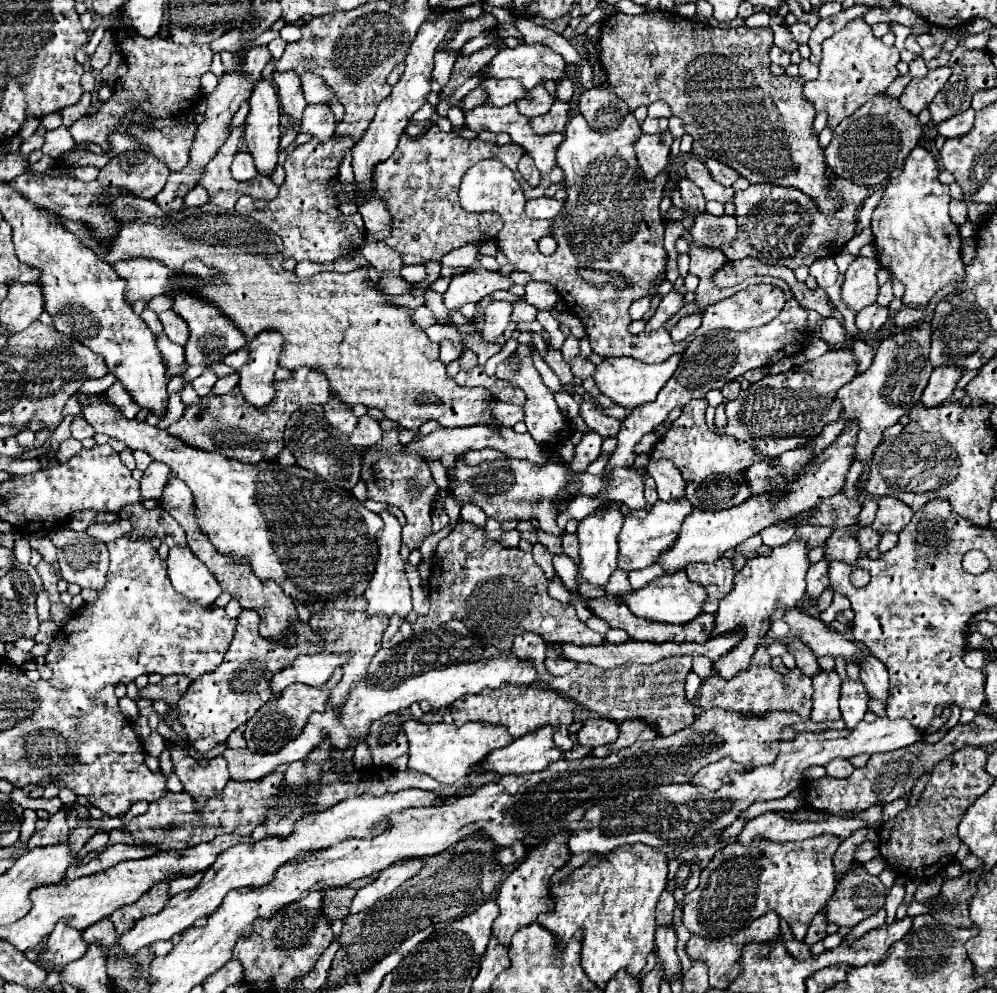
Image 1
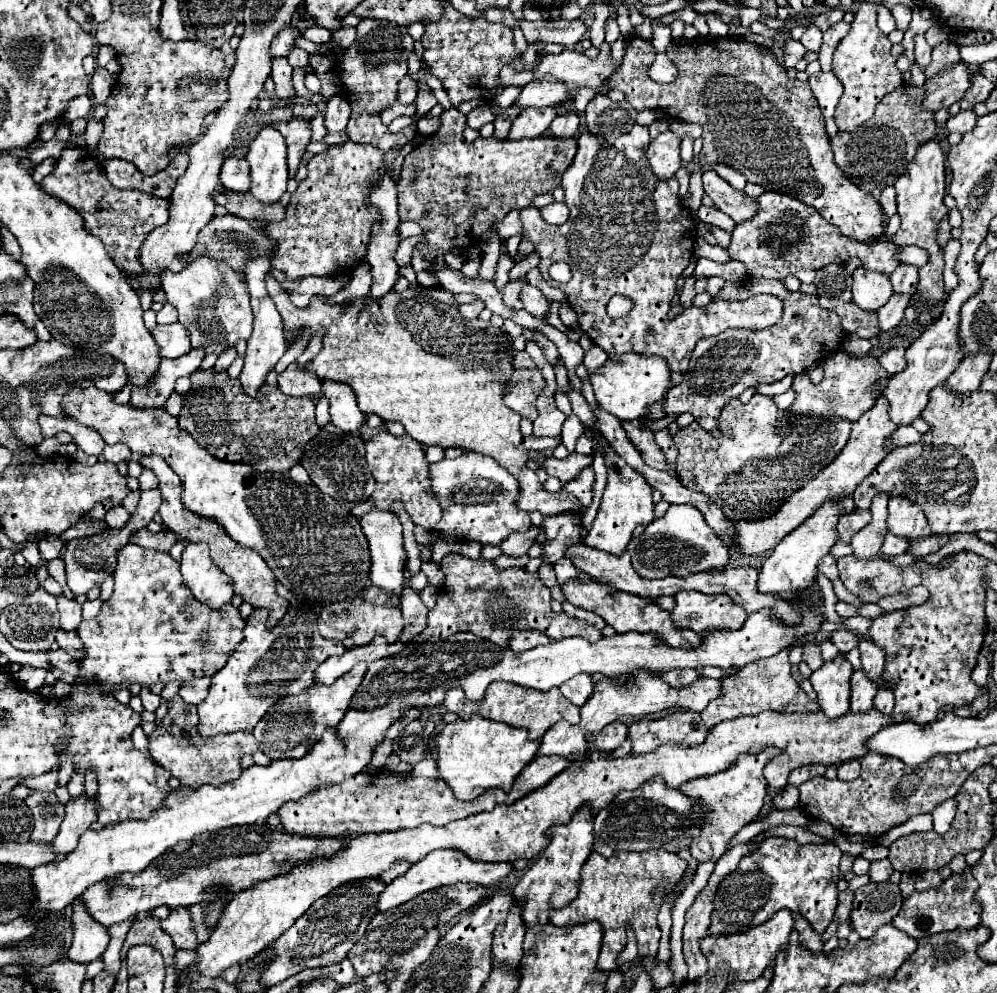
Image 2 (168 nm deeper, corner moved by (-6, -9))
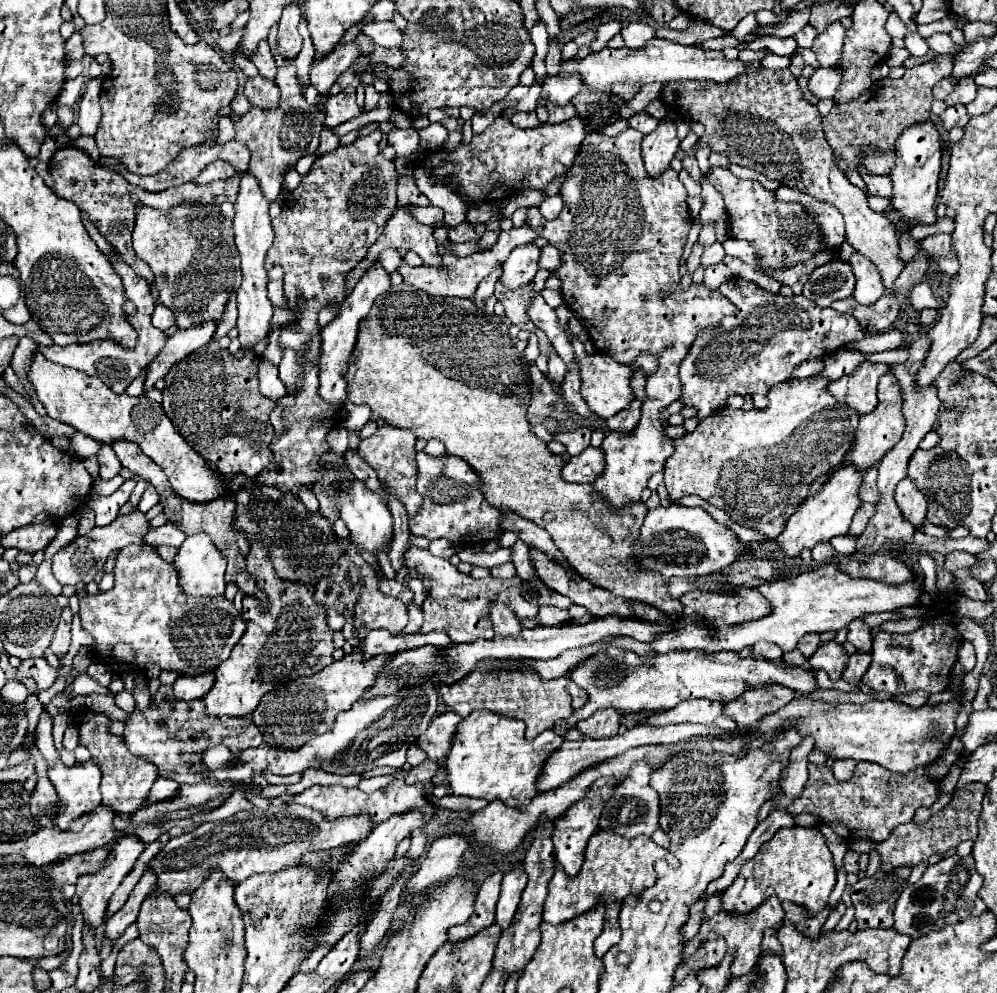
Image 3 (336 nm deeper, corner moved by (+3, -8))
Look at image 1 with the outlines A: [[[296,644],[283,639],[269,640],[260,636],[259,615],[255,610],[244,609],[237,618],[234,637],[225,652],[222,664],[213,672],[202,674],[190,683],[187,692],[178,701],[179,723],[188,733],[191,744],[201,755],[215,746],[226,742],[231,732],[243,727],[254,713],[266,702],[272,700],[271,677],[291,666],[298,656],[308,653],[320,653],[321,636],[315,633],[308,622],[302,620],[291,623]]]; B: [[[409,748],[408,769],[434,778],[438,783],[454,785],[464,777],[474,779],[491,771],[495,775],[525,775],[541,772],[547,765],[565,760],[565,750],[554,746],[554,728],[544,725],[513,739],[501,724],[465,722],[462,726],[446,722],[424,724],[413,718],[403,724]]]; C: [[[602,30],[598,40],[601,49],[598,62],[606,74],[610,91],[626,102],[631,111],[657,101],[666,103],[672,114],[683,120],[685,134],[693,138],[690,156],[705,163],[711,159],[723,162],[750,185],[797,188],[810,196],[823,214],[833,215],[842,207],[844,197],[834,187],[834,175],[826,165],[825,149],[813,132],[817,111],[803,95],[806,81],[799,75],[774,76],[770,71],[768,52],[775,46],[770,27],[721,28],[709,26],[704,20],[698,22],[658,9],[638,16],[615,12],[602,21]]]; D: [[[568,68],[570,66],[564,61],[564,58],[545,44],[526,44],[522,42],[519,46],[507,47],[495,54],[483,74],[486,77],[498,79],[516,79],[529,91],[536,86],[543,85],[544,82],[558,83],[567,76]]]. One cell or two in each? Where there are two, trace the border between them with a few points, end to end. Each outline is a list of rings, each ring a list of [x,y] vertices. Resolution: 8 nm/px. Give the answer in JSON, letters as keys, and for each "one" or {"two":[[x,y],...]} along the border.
{"A":"one","B":{"two":[[513,741],[504,747],[494,749],[467,776]]},"C":"one","D":"one"}

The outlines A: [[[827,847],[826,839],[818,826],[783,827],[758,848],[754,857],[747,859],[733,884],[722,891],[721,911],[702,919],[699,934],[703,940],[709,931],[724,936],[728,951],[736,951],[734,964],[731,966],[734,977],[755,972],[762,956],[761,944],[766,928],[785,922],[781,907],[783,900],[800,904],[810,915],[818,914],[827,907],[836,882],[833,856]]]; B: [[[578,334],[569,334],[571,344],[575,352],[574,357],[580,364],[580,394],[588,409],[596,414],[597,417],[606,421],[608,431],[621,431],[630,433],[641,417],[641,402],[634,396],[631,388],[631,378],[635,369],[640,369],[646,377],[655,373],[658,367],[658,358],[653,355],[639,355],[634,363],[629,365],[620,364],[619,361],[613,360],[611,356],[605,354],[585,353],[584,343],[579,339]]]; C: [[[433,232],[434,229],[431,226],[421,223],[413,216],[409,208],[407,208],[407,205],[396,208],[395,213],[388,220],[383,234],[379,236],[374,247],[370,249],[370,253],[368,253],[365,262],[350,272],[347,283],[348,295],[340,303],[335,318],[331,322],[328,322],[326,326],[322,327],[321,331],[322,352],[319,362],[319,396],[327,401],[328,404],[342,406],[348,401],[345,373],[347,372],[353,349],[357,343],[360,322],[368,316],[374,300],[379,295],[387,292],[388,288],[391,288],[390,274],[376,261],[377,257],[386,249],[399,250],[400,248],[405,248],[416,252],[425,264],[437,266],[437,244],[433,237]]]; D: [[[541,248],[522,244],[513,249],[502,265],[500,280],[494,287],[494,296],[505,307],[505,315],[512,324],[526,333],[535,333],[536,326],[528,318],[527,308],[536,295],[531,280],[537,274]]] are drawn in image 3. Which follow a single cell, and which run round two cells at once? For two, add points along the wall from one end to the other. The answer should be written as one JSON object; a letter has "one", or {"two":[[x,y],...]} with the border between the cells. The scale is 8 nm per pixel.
{"A":{"two":[[782,900],[776,895],[771,894],[757,907],[745,913],[730,914],[721,911]]},"B":{"two":[[634,396],[621,411],[617,411],[605,420]]},"C":{"two":[[376,261],[359,277],[349,293]]},"D":{"two":[[499,281],[509,288],[529,283]]}}

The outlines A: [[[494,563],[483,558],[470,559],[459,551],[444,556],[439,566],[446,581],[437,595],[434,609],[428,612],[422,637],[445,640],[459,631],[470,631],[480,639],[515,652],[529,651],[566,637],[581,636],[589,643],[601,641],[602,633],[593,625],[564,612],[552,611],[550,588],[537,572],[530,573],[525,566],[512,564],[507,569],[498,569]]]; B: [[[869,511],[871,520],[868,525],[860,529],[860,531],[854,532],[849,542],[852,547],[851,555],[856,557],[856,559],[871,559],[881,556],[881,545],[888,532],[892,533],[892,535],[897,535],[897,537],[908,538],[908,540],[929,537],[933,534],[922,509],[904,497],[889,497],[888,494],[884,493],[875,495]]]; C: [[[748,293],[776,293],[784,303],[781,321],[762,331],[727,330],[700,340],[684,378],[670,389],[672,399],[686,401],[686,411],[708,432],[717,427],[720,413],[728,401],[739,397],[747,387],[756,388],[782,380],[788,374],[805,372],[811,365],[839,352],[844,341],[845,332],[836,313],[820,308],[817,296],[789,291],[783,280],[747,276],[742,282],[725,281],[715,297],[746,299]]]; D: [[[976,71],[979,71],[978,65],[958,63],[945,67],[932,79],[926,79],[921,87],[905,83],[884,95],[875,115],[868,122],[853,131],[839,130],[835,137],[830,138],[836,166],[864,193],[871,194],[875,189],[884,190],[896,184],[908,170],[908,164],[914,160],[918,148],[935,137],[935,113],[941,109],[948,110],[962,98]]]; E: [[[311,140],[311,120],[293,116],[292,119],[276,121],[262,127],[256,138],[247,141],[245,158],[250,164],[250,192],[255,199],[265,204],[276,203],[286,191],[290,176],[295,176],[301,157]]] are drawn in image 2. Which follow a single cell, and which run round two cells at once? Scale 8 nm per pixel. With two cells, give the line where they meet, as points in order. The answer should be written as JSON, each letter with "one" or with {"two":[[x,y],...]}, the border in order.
{"A":{"two":[[551,639],[538,631],[515,631],[509,638],[509,647]]},"B":{"two":[[889,497],[886,503],[886,528],[889,531]]},"C":"one","D":{"two":[[923,86],[924,92],[920,106],[934,113]]},"E":{"two":[[274,123],[286,145],[286,163],[289,176]]}}

